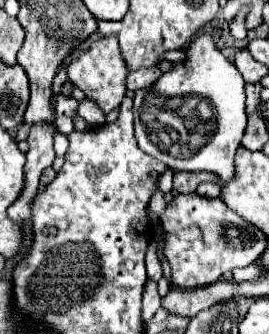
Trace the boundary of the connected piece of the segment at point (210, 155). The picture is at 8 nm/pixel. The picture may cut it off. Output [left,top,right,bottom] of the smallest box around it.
[133,33,247,179]

